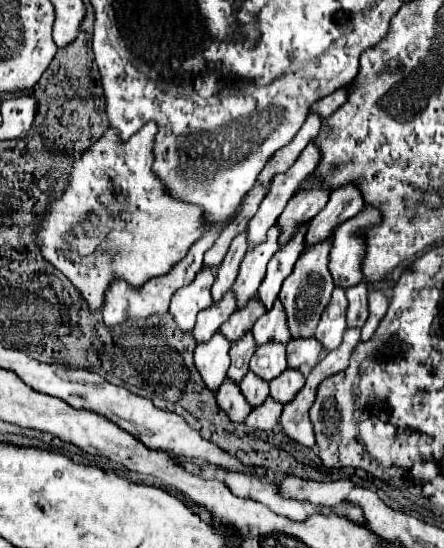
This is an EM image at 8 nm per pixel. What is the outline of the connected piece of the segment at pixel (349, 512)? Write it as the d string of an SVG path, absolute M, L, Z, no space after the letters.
M341 504L341 506L333 508L333 512L337 512L339 516L349 518L349 520L351 520L351 522L355 522L355 524L365 524L363 514L361 514L361 510L359 510L357 506L347 506L347 504Z

